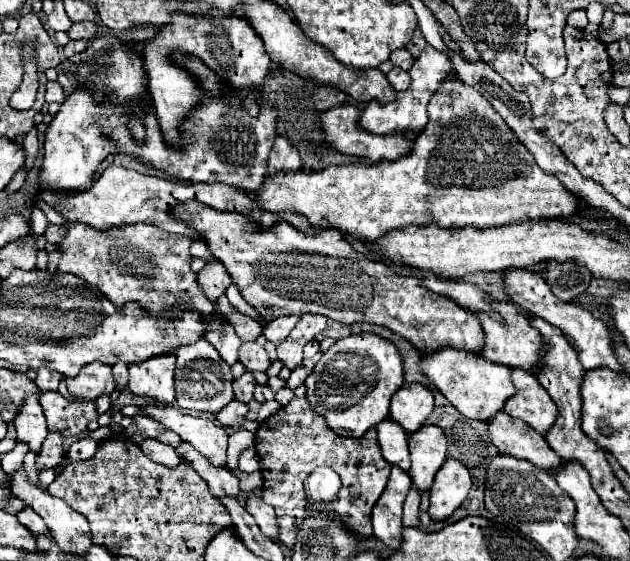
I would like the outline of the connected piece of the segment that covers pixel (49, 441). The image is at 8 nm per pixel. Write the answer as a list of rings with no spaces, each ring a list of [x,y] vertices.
[[[48,434],[40,452],[38,452],[38,458],[36,458],[36,470],[44,470],[44,468],[54,468],[60,464],[62,456],[64,456],[64,448],[62,448],[62,436],[58,434]]]

